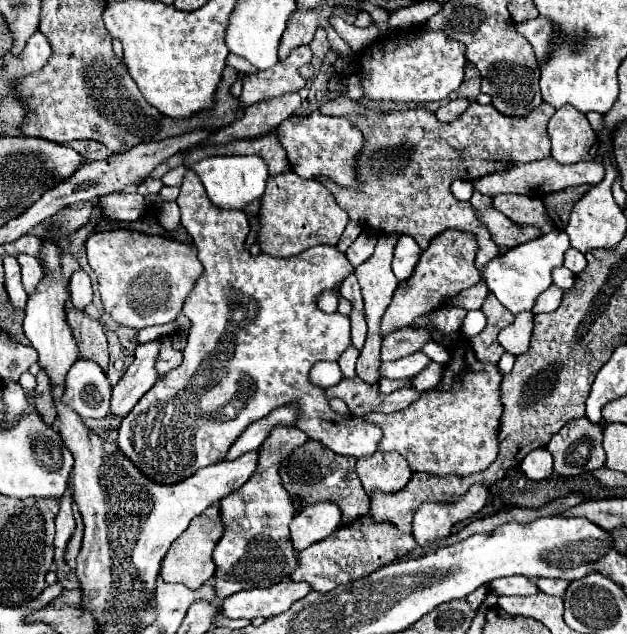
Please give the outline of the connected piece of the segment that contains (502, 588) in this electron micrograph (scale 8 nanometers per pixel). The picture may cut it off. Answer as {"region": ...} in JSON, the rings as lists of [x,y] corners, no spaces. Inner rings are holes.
{"region":[[[501,577],[489,583],[491,593],[497,595],[533,595],[539,593],[537,585],[527,577]]]}

